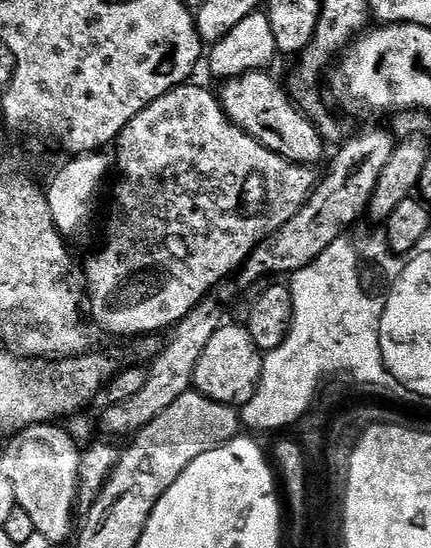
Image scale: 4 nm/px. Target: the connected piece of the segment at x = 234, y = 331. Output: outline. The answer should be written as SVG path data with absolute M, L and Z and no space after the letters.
M224 323L209 339L209 347L201 353L197 361L197 371L193 382L194 392L205 395L217 403L225 403L242 407L253 399L259 387L259 380L263 375L264 354L253 343L249 331L242 324L231 325Z

